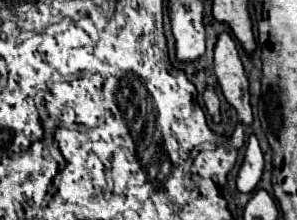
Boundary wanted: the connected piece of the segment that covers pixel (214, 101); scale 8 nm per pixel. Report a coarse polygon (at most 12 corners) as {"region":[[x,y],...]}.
{"region":[[206,88],[204,102],[212,118],[220,120],[220,102],[214,88]]}

